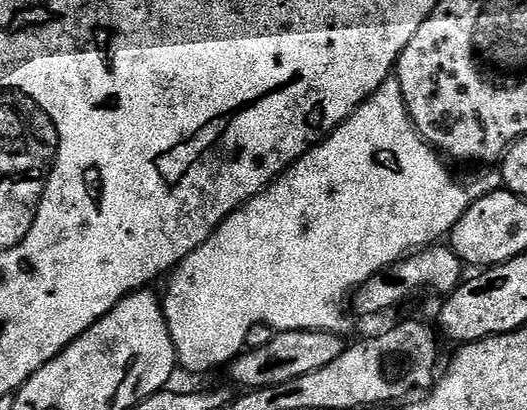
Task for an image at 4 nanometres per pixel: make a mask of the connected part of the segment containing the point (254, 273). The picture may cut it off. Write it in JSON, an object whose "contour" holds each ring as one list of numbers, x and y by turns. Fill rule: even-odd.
{"contour":[[392,76,373,92,365,102,351,113,351,117,346,118,332,134,327,135,318,146,314,146,308,154,303,155,298,162,294,162,289,169,284,170,267,189,262,190,250,202,242,205,225,219,222,224,215,229,214,234,196,248,189,257,174,271,175,279,171,282,171,287,167,290,167,295,162,295,163,315,169,324,171,339,175,345,175,357,178,365,183,366,193,373,199,374,202,370,215,370,218,366,226,367,228,363,234,361,247,345,246,336,254,325,265,324,273,331,286,330,315,330,318,333,331,333,340,336,346,335,346,330,350,328,351,322,346,318,349,306,343,301,350,299,354,291,366,284,374,274,379,274,383,270,388,270,394,262,399,262,406,258,408,254,422,250,428,246,436,245,440,240,446,239,451,230,465,216,467,209,479,198,491,194,494,190,503,186,503,176,498,169,487,168,480,178,475,178,471,182,471,190,466,190,463,186,455,183,453,175,447,171,448,163,444,161,438,150,431,146,415,131,415,125,411,122,411,117,407,111,405,100,401,96,401,84,398,77]]}

